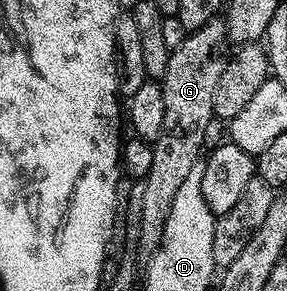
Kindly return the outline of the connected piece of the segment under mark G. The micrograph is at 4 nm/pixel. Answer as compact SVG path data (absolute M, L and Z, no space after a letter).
M216 18L205 22L201 30L189 32L181 46L171 49L169 66L165 66L161 81L165 94L165 126L161 126L161 138L153 142L153 166L149 166L149 174L141 184L143 194L137 227L139 248L144 254L154 252L161 242L173 198L177 195L181 182L185 182L189 170L193 170L193 162L201 159L203 143L207 140L207 131L215 116L213 90L228 61L227 43L227 21Z

